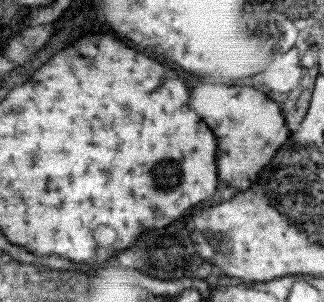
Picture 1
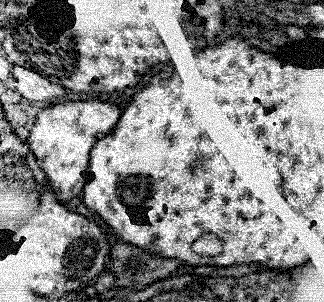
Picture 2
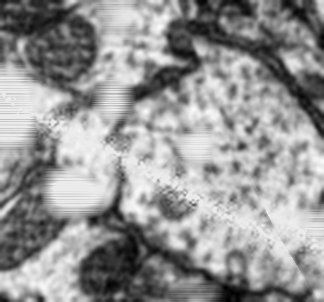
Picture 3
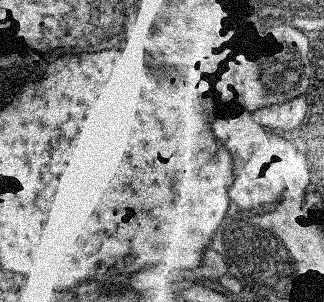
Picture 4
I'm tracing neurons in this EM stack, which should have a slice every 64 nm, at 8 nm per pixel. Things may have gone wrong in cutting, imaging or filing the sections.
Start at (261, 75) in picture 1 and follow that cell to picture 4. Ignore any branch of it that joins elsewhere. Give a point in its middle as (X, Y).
(288, 116)

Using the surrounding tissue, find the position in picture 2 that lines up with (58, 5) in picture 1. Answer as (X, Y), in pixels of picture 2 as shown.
(288, 3)

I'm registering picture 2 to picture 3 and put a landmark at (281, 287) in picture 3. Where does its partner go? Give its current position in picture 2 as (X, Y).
(268, 273)

